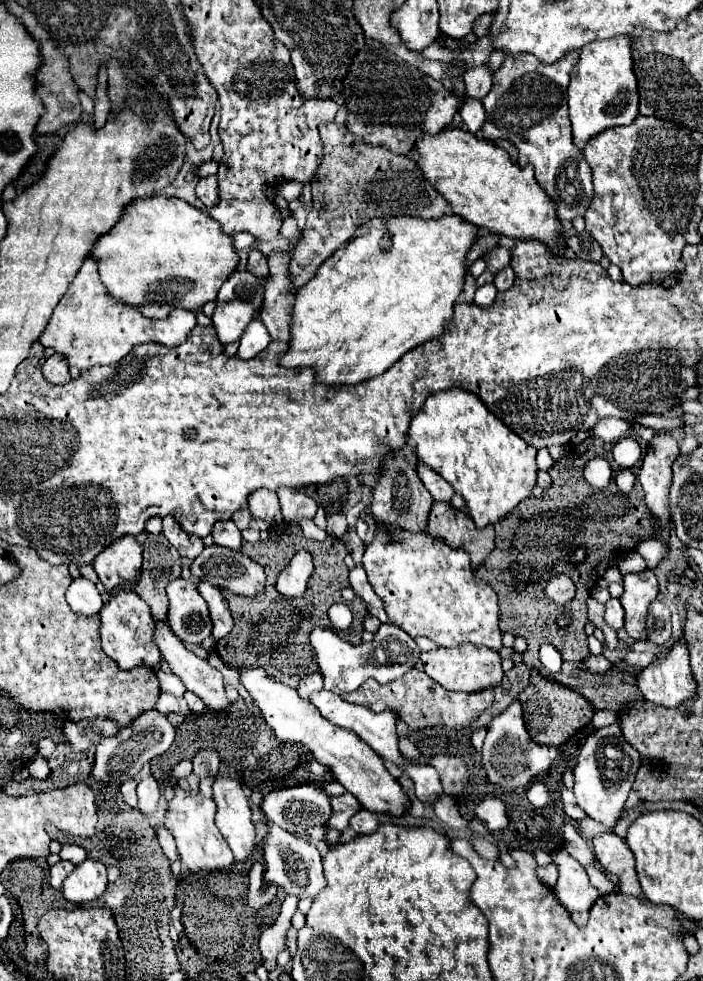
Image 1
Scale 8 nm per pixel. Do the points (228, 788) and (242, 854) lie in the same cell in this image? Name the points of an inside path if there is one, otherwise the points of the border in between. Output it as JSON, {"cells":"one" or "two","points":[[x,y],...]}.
{"cells":"one","points":[[237,821]]}

